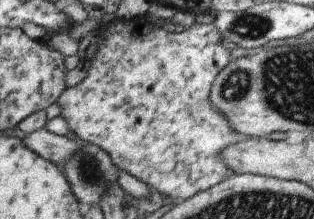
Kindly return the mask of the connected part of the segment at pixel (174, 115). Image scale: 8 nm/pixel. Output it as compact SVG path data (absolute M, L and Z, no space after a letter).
M143 16L111 21L103 29L100 29L100 33L97 35L103 41L100 42L99 50L97 50L91 65L88 67L86 76L76 86L63 89L62 94L56 100L56 103L60 106L59 116L63 117L68 129L75 134L75 138L80 142L95 145L104 150L115 167L144 182L146 186L153 187L155 191L165 194L172 202L187 200L195 193L207 190L219 181L223 181L223 175L229 170L224 166L224 162L220 158L220 152L229 147L231 143L235 143L236 140L231 134L234 131L230 129L228 122L208 101L208 92L216 74L233 59L227 55L230 47L224 44L224 39L212 27L212 24L194 23L182 32L170 32L155 29L153 24Z

